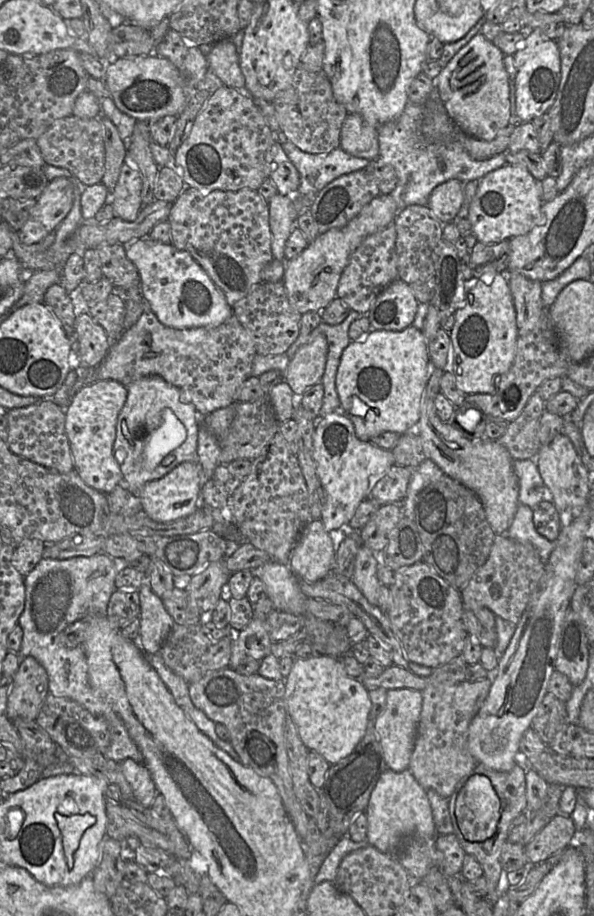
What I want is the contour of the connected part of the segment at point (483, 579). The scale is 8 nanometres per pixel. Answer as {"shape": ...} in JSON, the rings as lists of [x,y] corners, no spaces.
{"shape":[[[496,534],[486,562],[467,585],[459,590],[463,609],[486,607],[495,616],[517,625],[544,571],[545,564],[532,545],[513,541],[507,535]]]}

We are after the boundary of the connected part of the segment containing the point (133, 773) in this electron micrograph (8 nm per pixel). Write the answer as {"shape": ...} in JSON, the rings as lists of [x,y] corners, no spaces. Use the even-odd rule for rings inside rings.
{"shape":[[[132,759],[124,760],[120,766],[125,779],[132,788],[134,799],[142,806],[151,808],[158,792],[147,767]]]}

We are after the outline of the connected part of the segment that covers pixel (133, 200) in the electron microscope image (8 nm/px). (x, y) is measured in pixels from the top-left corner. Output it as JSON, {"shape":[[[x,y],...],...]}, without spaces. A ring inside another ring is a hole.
{"shape":[[[124,163],[117,185],[110,191],[107,201],[113,206],[114,216],[125,221],[135,220],[143,208],[141,191],[142,178],[136,163]]]}

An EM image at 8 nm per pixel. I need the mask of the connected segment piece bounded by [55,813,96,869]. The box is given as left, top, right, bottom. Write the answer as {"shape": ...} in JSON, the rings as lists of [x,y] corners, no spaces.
{"shape":[[[56,813],[55,818],[60,829],[61,842],[67,865],[68,868],[71,869],[74,864],[73,855],[79,847],[81,837],[88,828],[95,824],[96,817],[89,813],[71,816]]]}

